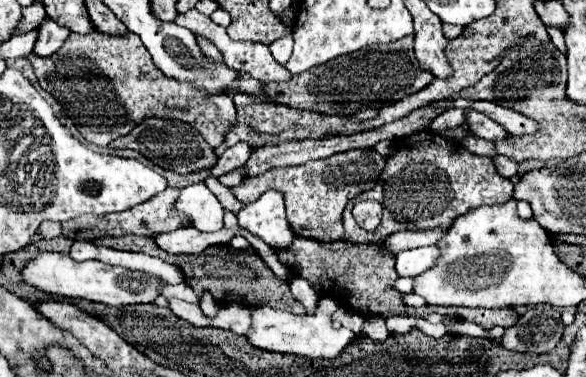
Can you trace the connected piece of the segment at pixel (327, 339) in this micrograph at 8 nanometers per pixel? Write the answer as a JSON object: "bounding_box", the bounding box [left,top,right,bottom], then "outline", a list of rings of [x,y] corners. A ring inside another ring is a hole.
{"bounding_box":[245,296,355,358],"outline":[[[329,296],[321,298],[317,306],[317,314],[313,316],[295,316],[289,312],[273,310],[269,306],[259,306],[251,308],[253,314],[253,326],[245,334],[249,342],[261,350],[269,352],[285,352],[285,354],[295,354],[295,356],[305,356],[305,358],[335,358],[341,354],[341,350],[355,338],[355,334],[347,328],[335,330],[331,326],[331,314],[337,310],[337,302]]]}

